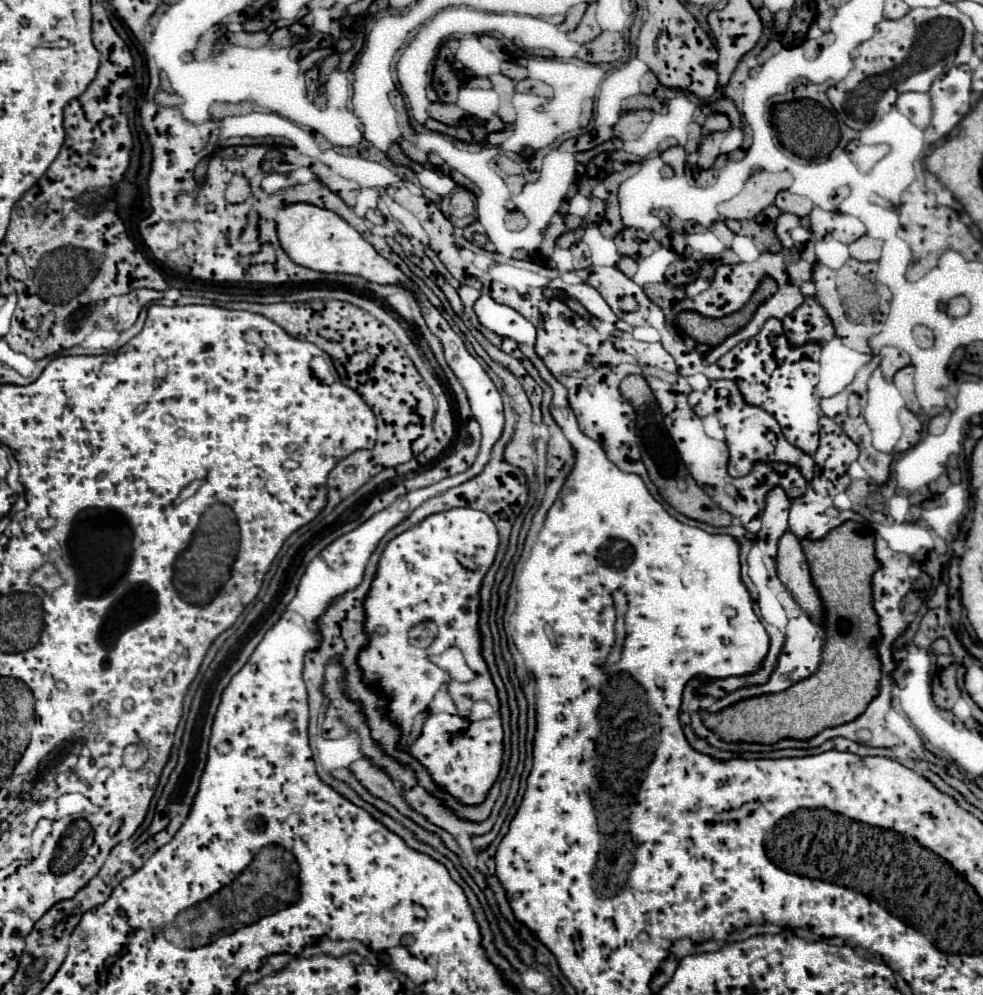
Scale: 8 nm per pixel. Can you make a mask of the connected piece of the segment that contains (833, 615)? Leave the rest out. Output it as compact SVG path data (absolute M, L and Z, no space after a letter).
M847 521L833 531L827 533L827 537L811 541L803 539L801 541L809 569L811 569L811 581L815 583L819 597L823 599L823 615L825 621L821 623L823 627L823 655L821 655L821 665L817 667L815 675L791 685L787 691L781 693L767 693L759 697L749 697L743 701L737 701L717 713L705 711L703 723L717 733L723 741L749 741L749 743L777 743L779 739L791 737L791 739L811 739L819 731L827 727L837 727L843 723L853 721L857 715L865 711L869 701L877 695L877 683L881 677L879 669L879 659L875 649L871 647L871 641L879 637L879 627L877 627L877 615L871 605L871 575L879 567L875 555L873 555L873 529L865 523L855 523Z

